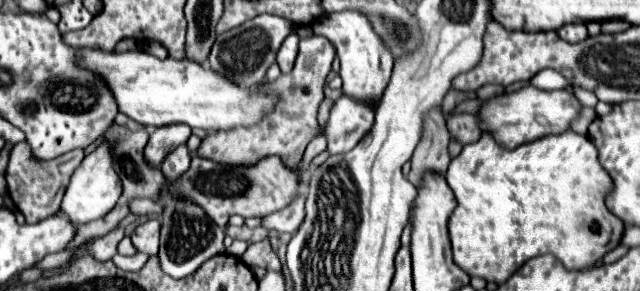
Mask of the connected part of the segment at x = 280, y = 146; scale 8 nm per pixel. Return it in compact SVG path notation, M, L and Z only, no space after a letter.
M324 36L300 38L300 52L292 72L274 82L276 88L280 88L280 96L284 96L284 108L276 108L276 116L268 116L268 120L264 120L264 124L256 124L256 128L236 128L232 132L210 134L202 140L198 154L220 164L254 164L264 156L280 154L288 160L288 164L296 164L296 160L302 158L306 144L316 136L316 116L320 102L324 100L326 76L332 68L334 56L336 50L328 44L328 40L324 40Z

